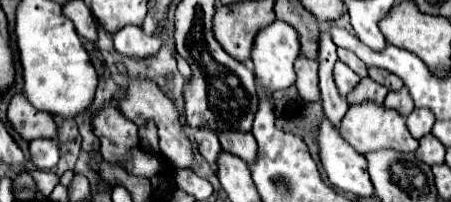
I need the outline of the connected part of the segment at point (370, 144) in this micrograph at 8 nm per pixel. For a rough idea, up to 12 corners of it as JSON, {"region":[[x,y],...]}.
{"region":[[383,104],[349,106],[339,134],[359,152],[415,152],[405,118]]}

